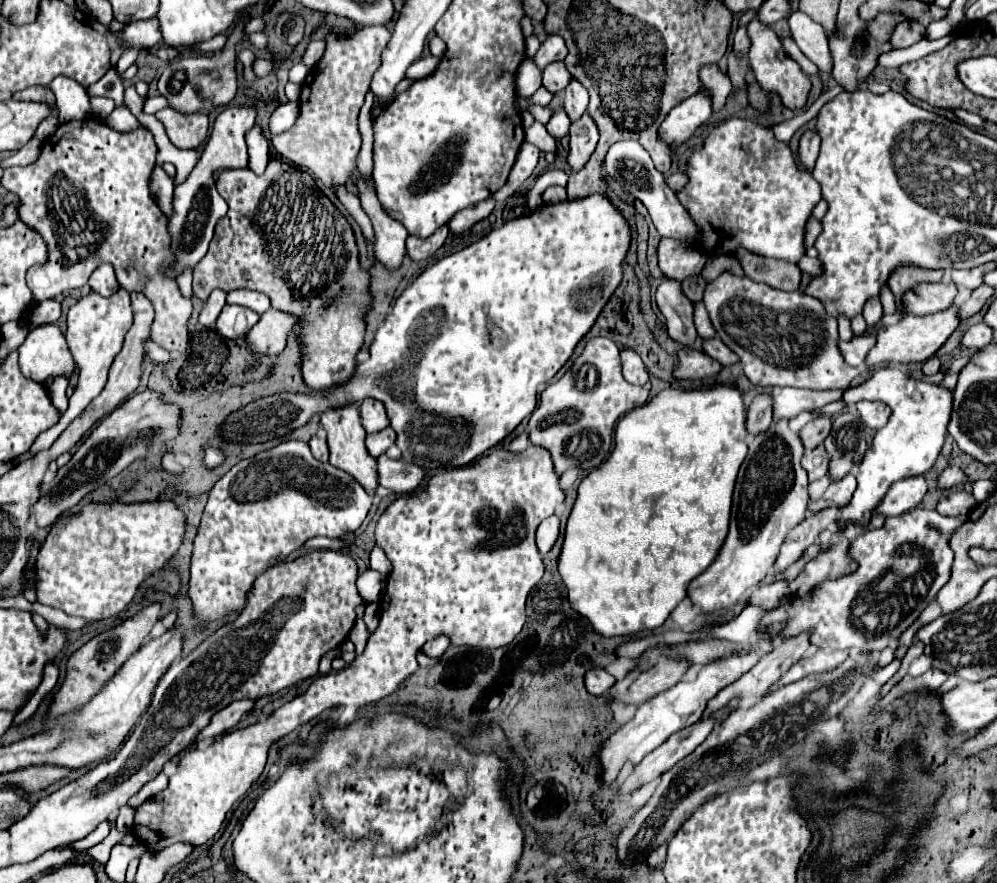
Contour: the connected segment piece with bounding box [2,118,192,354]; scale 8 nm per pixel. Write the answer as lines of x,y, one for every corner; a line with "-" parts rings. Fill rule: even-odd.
94,118
72,120
60,124
54,136
42,144
42,152
34,164
24,168
6,168
2,186
18,196
20,220
34,228
48,246
46,264
32,266
26,274
26,282
34,292
36,302
54,298
64,290
84,286
98,264
110,262
122,288
134,288
154,304
156,318
152,324
152,340
160,342
172,354
182,354
190,344
186,322
192,314
192,302
180,294
176,280
166,276
166,270
174,264
174,252
170,252
168,218
162,216
162,210
150,194
150,174
156,166
156,154
158,148
154,144
154,136
144,126
134,132
114,132

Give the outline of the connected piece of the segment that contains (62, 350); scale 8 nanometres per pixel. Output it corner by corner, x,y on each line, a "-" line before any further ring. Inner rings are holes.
42,324
30,330
18,354
22,374
40,384
48,378
70,378
76,368
66,338
56,324

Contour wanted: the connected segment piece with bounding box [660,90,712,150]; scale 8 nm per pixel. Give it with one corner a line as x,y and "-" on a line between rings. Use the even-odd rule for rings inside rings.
702,90
686,98
666,116
666,120
660,126
660,136
668,144
672,144
672,150
676,150
676,146
684,144
696,132
696,128
710,118
710,114
712,96

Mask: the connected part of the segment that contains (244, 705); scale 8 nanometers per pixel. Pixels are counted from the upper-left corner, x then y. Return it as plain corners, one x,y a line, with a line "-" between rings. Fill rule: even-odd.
236,700
236,702
232,702
230,706
222,708
218,714
214,714
210,726
206,726
206,728
200,732
198,742
202,742
204,738
208,738
208,740
210,740
210,738
218,738
222,732
234,728
234,726
254,708
254,704
256,704
256,700

